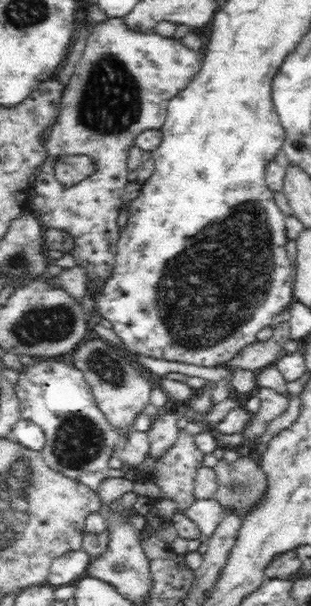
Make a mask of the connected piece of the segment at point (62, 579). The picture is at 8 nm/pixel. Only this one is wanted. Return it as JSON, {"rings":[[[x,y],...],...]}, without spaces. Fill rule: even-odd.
{"rings":[[[68,550],[60,557],[52,560],[49,567],[47,584],[50,586],[68,586],[84,576],[92,557],[89,553],[80,550]]]}

